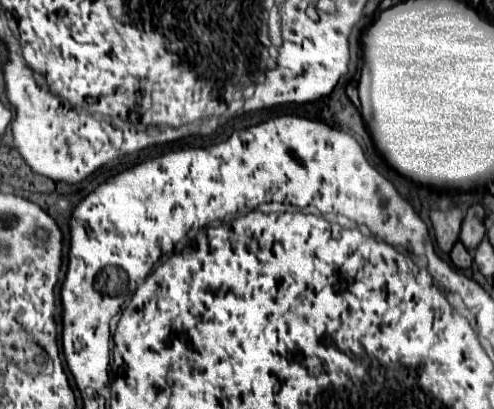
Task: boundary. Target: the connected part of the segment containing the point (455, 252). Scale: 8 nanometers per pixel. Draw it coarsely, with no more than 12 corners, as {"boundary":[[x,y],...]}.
{"boundary":[[456,242],[450,258],[460,270],[472,266],[470,252]]}

